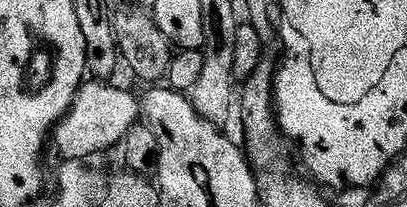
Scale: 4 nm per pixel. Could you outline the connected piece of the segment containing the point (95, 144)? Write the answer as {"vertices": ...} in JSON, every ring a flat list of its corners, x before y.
{"vertices":[[87,80,78,89,66,116,55,126,52,149,54,145,63,162,87,159,93,153,102,153,113,145,121,146,141,117,142,107,137,96,133,97,126,89,117,89,114,83]]}

